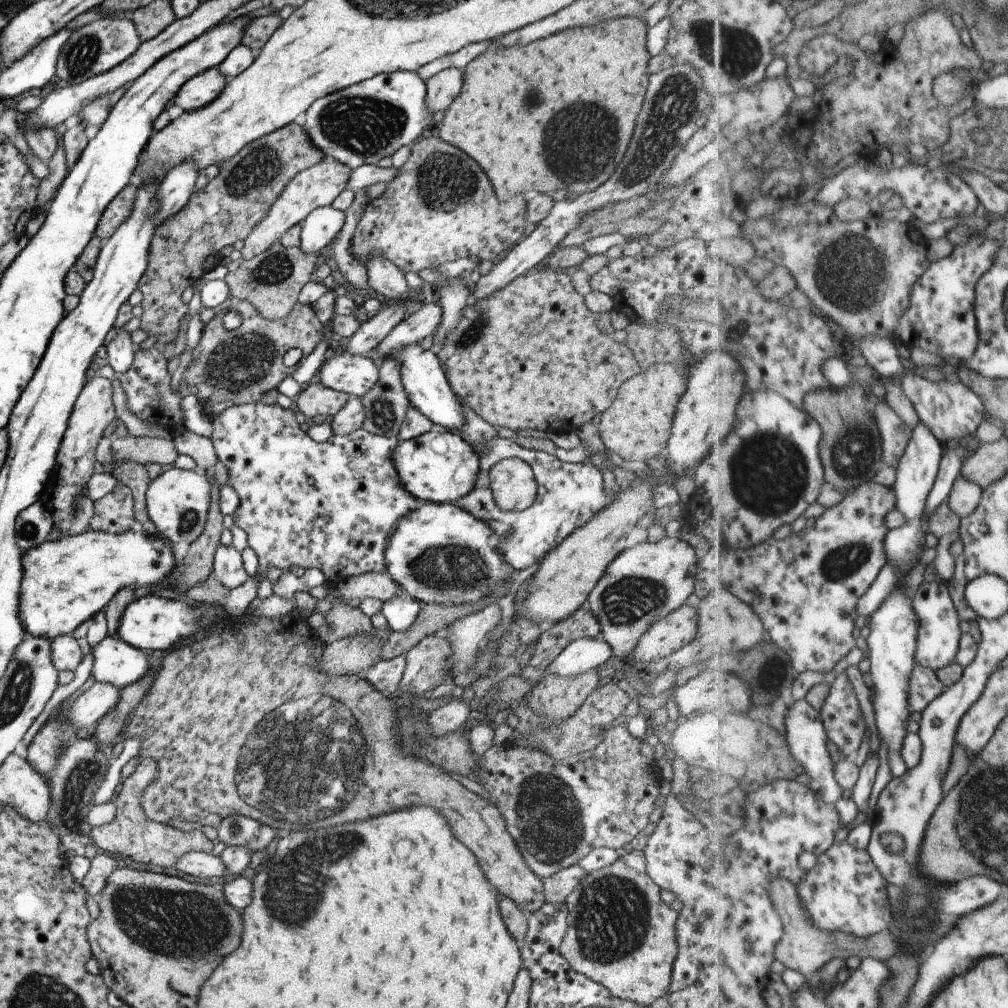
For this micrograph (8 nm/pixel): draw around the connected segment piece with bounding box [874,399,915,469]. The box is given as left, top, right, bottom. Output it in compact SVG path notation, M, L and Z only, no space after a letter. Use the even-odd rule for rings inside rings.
M887 399L875 407L876 422L884 438L884 462L897 469L912 440L914 428L890 406Z

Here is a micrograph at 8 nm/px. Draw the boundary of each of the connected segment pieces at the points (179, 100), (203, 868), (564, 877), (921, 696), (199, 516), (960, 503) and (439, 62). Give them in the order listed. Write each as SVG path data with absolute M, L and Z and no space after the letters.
M218 67L210 68L185 82L176 94L174 104L180 106L185 112L204 108L210 102L214 102L218 94L222 94L222 90L226 88L228 82L229 79L222 76Z
M190 851L180 856L180 860L174 864L174 867L188 876L194 878L222 878L228 875L228 870L219 856L204 851Z
M574 864L543 879L546 903L555 905L565 903L568 896L574 892L576 886L584 880L586 875L586 870L580 864Z
M917 664L910 680L910 712L923 713L946 690L946 683L940 680L937 671Z
M172 466L151 480L146 492L146 512L162 537L176 544L187 542L191 545L206 526L211 500L210 483L205 472Z
M962 473L950 496L949 503L960 516L972 516L982 504L984 495L985 489L978 482L968 480Z
M492 39L472 42L472 44L460 48L457 52L436 58L436 60L432 60L432 62L422 66L418 70L417 75L422 81L426 82L428 79L432 78L432 76L445 69L452 67L465 68L469 62L491 47L492 44L490 44L490 42L492 42Z

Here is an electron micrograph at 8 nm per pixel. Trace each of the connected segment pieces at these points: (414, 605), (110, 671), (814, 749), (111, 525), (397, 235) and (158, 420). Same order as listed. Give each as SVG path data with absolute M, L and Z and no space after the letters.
M404 590L398 596L384 601L381 610L394 632L404 632L412 626L422 606L424 604L410 597Z
M106 635L91 650L93 666L91 674L96 682L106 682L122 689L148 674L149 652L138 650L127 642Z
M800 699L789 708L788 718L786 720L787 739L789 740L790 748L798 758L798 762L802 764L804 772L812 778L811 786L816 790L816 794L828 802L828 804L836 804L838 800L844 796L844 788L842 784L836 780L836 766L832 760L832 754L828 750L828 739L830 734L826 730L826 722L822 713L817 708L814 708L810 701Z
M118 481L112 492L95 501L94 516L88 526L95 531L116 534L138 527L130 488Z
M423 135L411 145L411 150L408 161L401 166L400 174L387 184L382 196L368 203L356 225L351 249L363 265L370 256L382 254L404 274L417 273L424 268L435 269L444 262L462 258L492 261L522 240L527 225L528 194L516 195L502 204L482 168L462 150L450 146L440 137Z
M157 347L135 352L132 366L119 376L122 390L128 400L128 408L132 414L136 414L142 422L150 426L159 426L168 430L175 439L186 432L184 428L184 412L182 412L182 395L178 390L171 388L172 373L168 371L167 355L164 355Z

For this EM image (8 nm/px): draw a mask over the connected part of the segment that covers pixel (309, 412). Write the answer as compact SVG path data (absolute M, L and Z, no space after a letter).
M321 382L309 383L297 394L296 408L308 421L316 416L333 417L352 397L346 392L326 388Z

